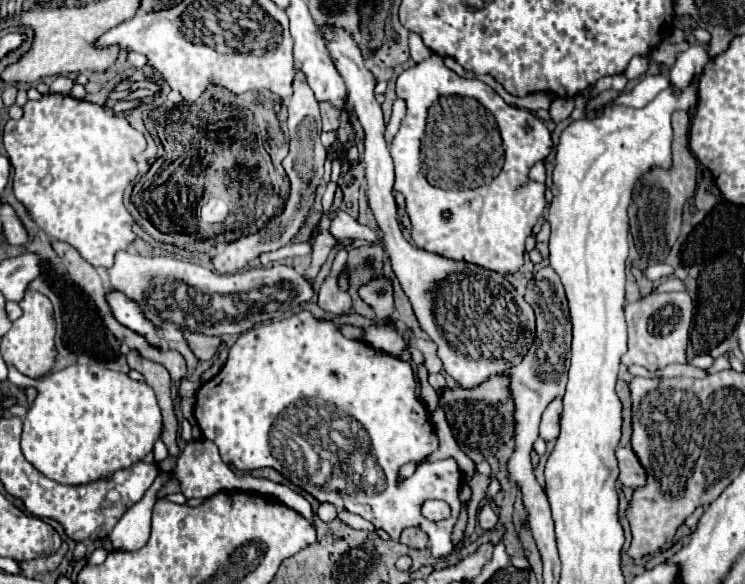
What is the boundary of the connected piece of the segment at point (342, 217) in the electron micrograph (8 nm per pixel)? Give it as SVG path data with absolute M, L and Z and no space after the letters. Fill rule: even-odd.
M336 211L330 223L330 233L336 241L352 237L352 239L360 239L360 227L364 229L364 225L360 225L354 217L350 217L344 211Z

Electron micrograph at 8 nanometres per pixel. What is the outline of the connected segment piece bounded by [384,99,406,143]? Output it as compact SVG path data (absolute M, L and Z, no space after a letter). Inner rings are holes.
M396 99L396 101L394 101L394 109L392 109L390 123L388 123L384 134L385 140L388 141L388 143L392 143L396 131L398 131L398 125L400 125L400 121L404 119L404 115L406 115L406 103L404 103L404 99Z

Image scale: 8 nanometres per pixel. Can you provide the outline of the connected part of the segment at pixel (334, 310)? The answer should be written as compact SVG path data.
M330 271L330 275L324 279L320 291L318 291L318 307L332 313L332 315L344 315L350 313L352 299L346 291L338 287L338 273Z

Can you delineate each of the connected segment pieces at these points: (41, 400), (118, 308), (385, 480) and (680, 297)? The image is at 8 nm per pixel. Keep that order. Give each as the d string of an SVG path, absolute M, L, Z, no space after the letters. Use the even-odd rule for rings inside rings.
M77 361L70 365L70 367L66 367L66 369L58 371L58 373L52 373L50 377L40 379L40 381L30 379L30 377L24 377L14 365L10 365L10 367L8 367L8 379L10 379L10 383L14 383L14 385L30 385L30 387L36 387L36 389L38 389L38 397L36 397L34 405L30 407L28 415L24 417L24 433L22 433L22 453L24 453L24 457L26 457L42 475L46 475L48 479L60 481L60 483L64 483L64 485L84 485L84 483L92 483L92 481L96 481L96 479L100 479L100 477L110 477L116 469L126 469L126 467L134 465L134 463L142 461L144 455L148 455L148 453L154 449L154 443L156 443L156 439L158 439L160 433L162 433L162 415L160 415L160 407L158 407L158 401L156 401L156 395L152 393L152 389L148 389L146 383L132 381L132 379L130 379L128 375L124 375L124 373L110 371L110 369L100 361L98 361L98 363L93 361L88 363L88 365Z
M108 289L106 291L106 303L108 303L114 319L120 325L124 325L124 327L132 329L134 333L142 335L152 347L162 349L162 341L158 337L158 327L144 317L144 313L142 313L142 309L140 309L140 305L136 301L128 299L118 289Z
M300 311L300 313L296 313L296 315L288 317L288 319L264 323L264 325L258 325L258 327L250 329L248 333L244 333L244 335L230 347L228 361L224 363L222 371L220 371L214 379L210 379L206 385L202 385L202 387L198 389L198 393L196 393L194 417L196 417L196 421L198 421L198 425L200 425L202 433L204 433L204 437L216 443L216 447L220 449L220 457L222 457L222 461L224 461L226 465L236 467L236 469L240 469L240 471L252 471L252 469L260 469L260 467L272 467L272 469L280 471L284 477L288 477L294 485L306 489L310 495L316 495L316 499L318 499L320 503L330 503L330 505L334 505L334 507L344 507L344 509L348 509L348 511L352 511L352 513L356 513L356 493L360 493L360 515L362 515L364 519L372 521L376 527L384 529L386 533L398 533L398 535L400 535L406 527L420 527L420 529L428 535L428 539L430 539L430 545L428 545L428 547L430 547L430 551L432 551L434 557L444 557L444 555L450 553L450 535L452 535L452 529L454 529L454 525L456 525L456 521L458 521L460 507L462 507L462 503L460 503L460 499L458 499L458 493L460 493L460 487L462 487L462 483L464 483L464 475L462 475L462 471L458 469L456 459L450 457L450 459L434 461L434 463L422 463L422 465L418 465L418 469L416 469L416 473L414 473L412 477L402 479L402 481L398 483L398 471L400 471L400 467L402 467L404 463L422 461L428 453L436 451L438 445L440 445L438 435L436 435L436 431L434 431L434 427L432 427L432 421L430 421L430 411L428 411L428 409L424 407L424 403L416 397L416 381L414 381L414 373L412 373L410 363L406 363L406 361L396 361L394 357L380 357L380 355L372 353L372 349L368 349L368 345L364 345L362 341L346 339L346 337L336 329L336 325L334 325L332 321L318 321L318 319L314 319L314 317L310 315L310 311ZM356 391L360 391L360 425L358 425L358 421L354 421L354 419L348 417L346 413L340 413L340 411L346 411L348 399L352 399L352 397L348 397L348 395L352 395L352 393L356 393ZM332 401L338 401L336 405L338 405L340 411L338 411L338 409L332 409L332 405L322 405L322 403L332 403ZM360 427L366 431L366 437L368 437L368 443L362 443L362 445L360 445ZM330 431L338 431L338 433L342 435L342 439L340 439L338 435L334 437ZM426 499L442 499L442 501L446 501L446 503L450 505L450 509L452 509L452 515L450 515L448 519L438 521L438 523L428 521L428 519L420 513L420 507L422 507L422 503L424 503Z
M650 293L626 305L628 351L622 357L624 365L642 365L656 371L670 363L686 363L686 347L690 341L694 303L688 293Z

